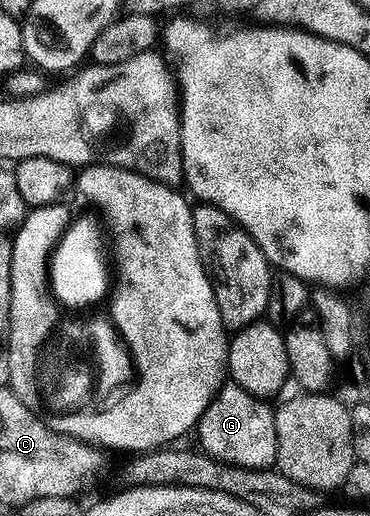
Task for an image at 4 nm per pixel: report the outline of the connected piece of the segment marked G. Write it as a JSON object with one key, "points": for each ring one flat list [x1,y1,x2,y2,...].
{"points":[[228,380,221,386,201,416,198,423,199,430,199,449,226,465,256,470,275,467,278,448,276,411,265,399,255,398,237,382]]}

